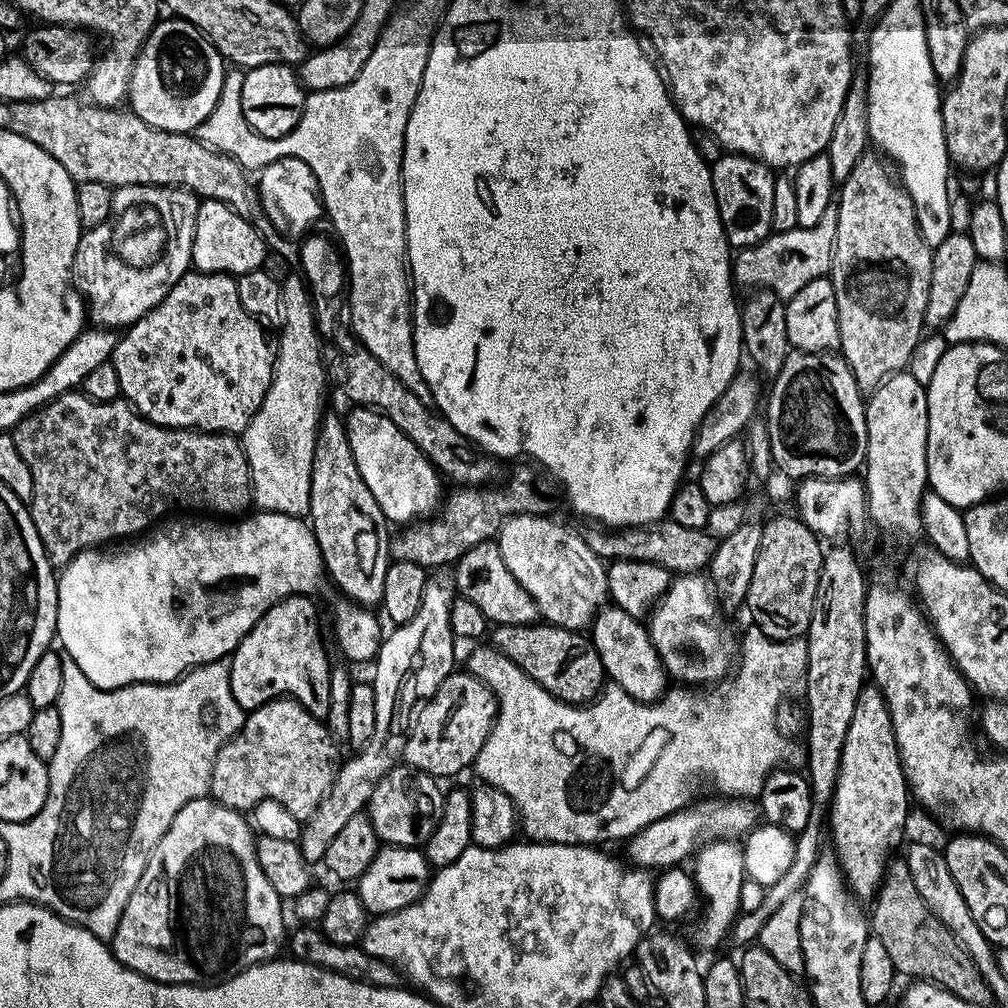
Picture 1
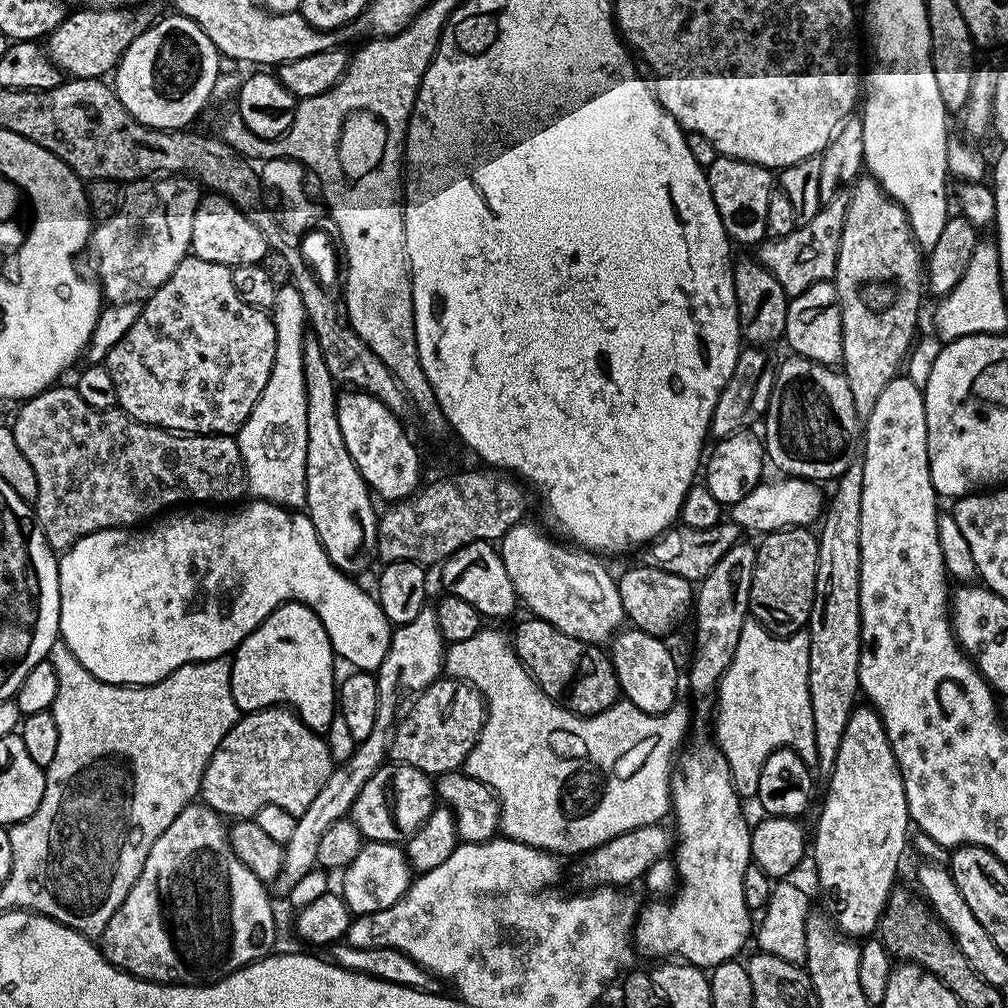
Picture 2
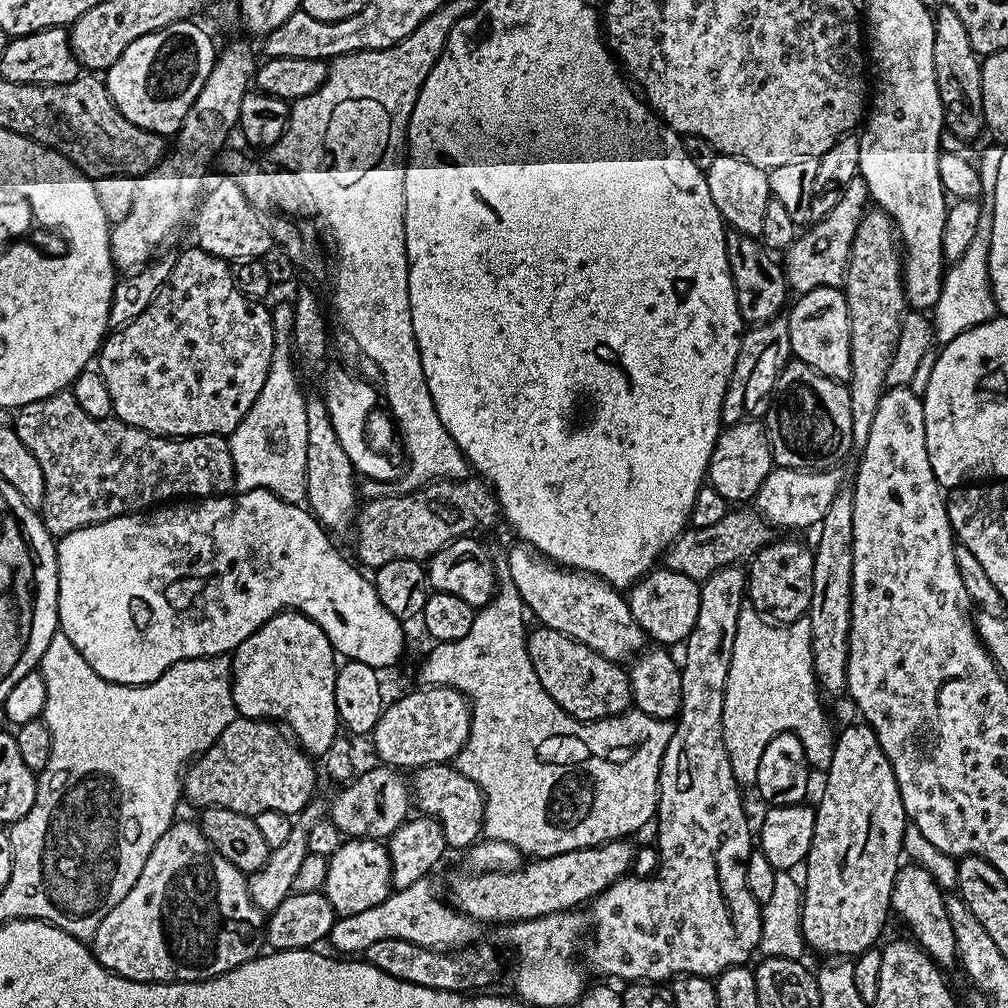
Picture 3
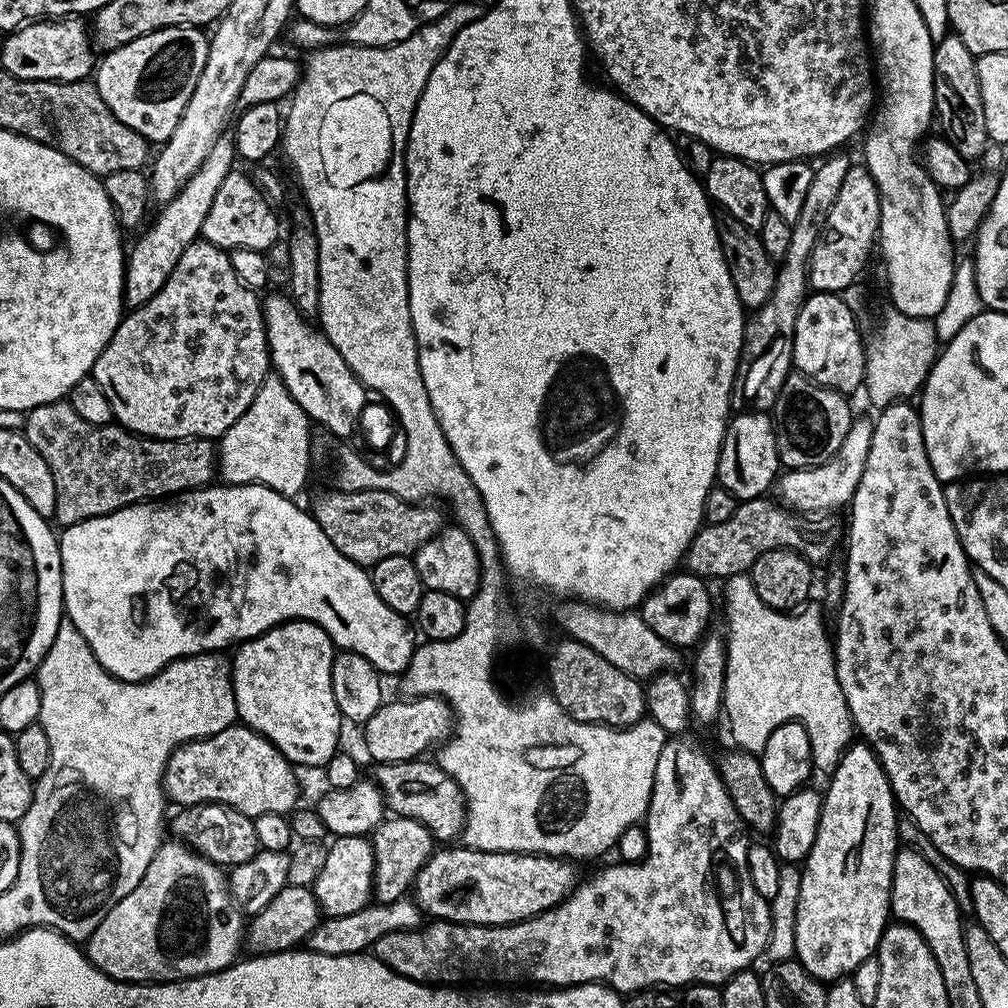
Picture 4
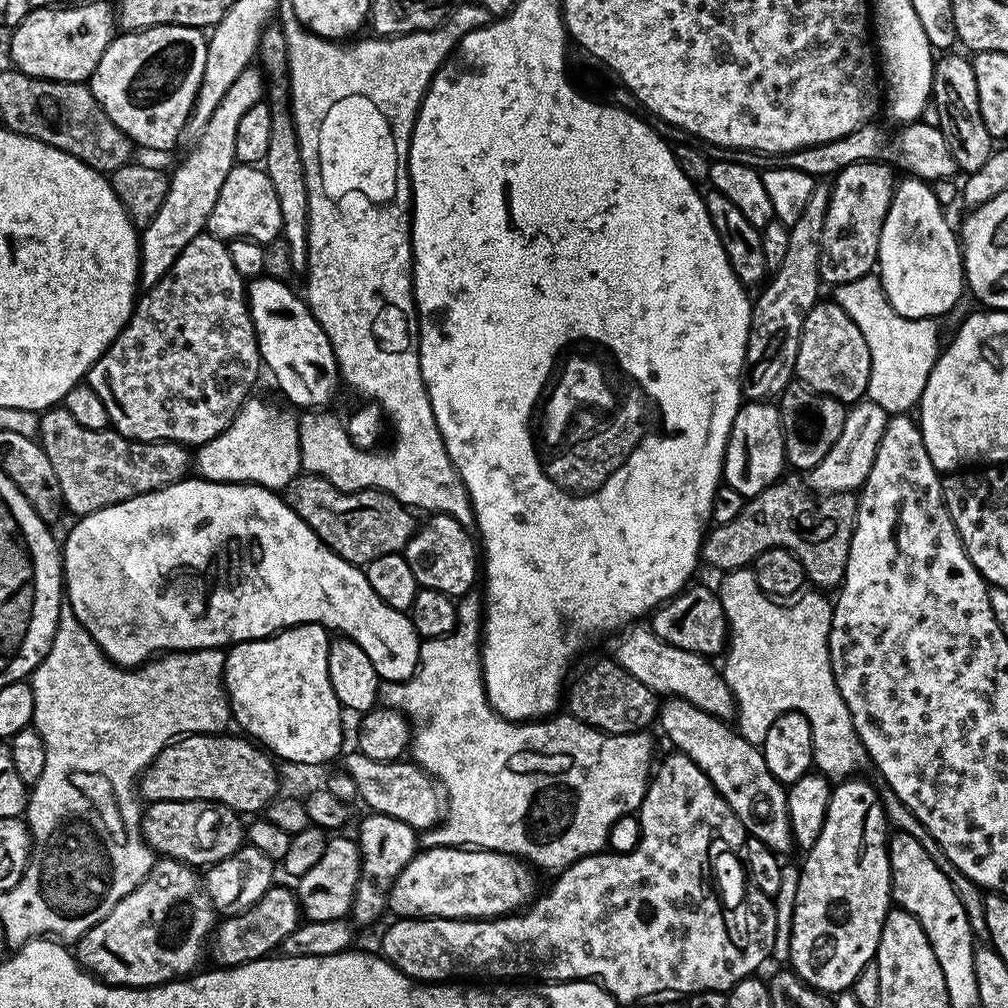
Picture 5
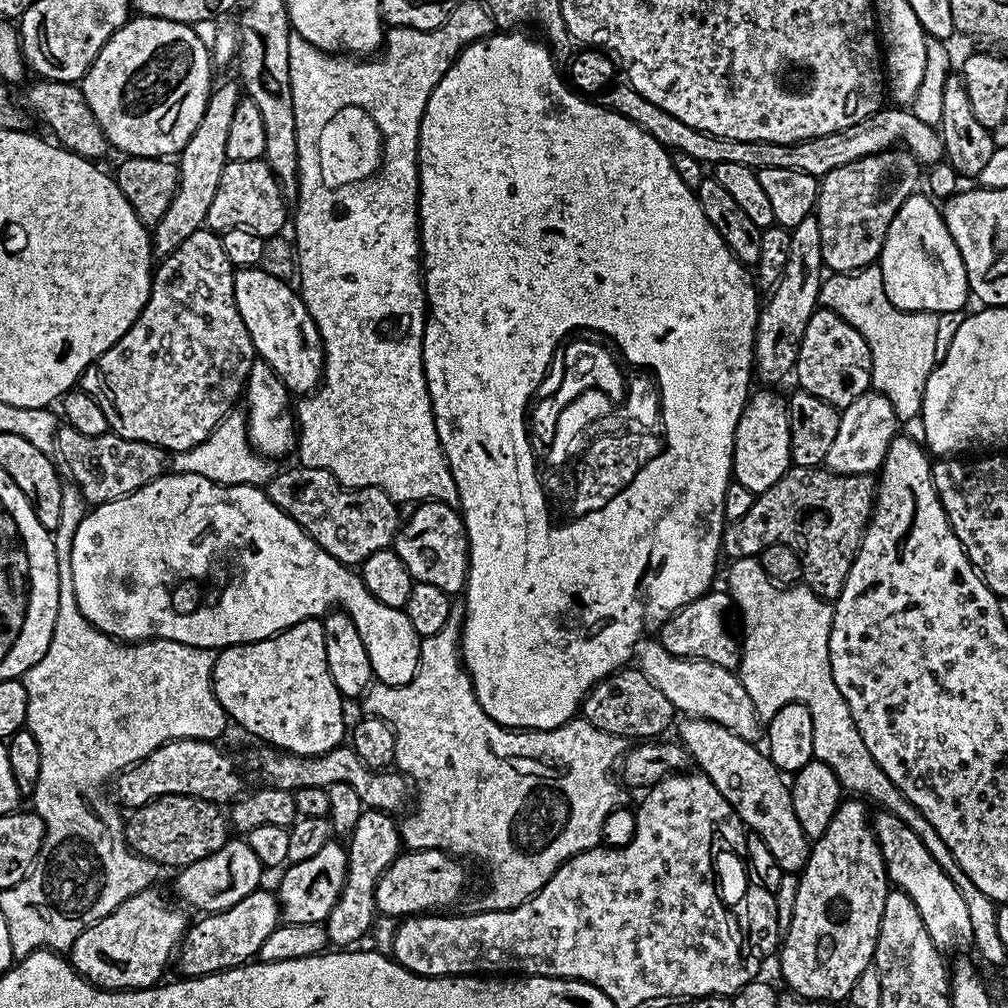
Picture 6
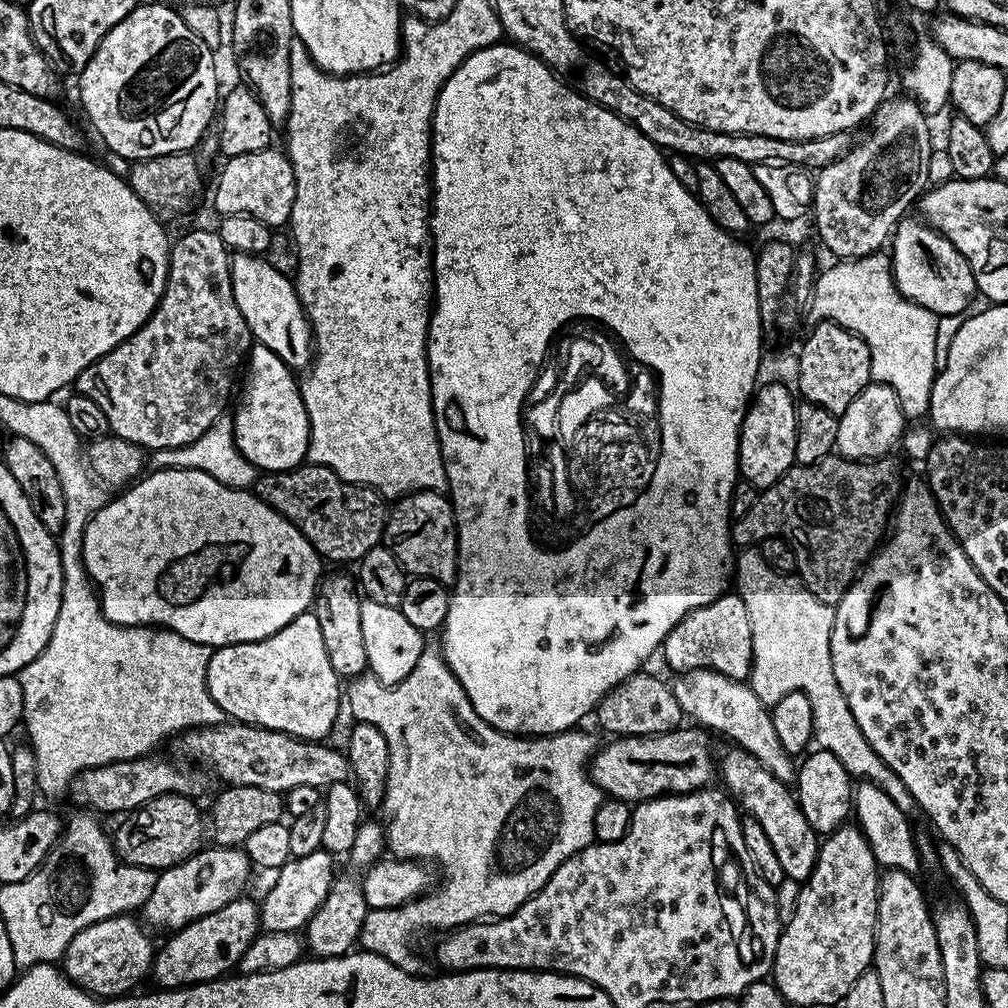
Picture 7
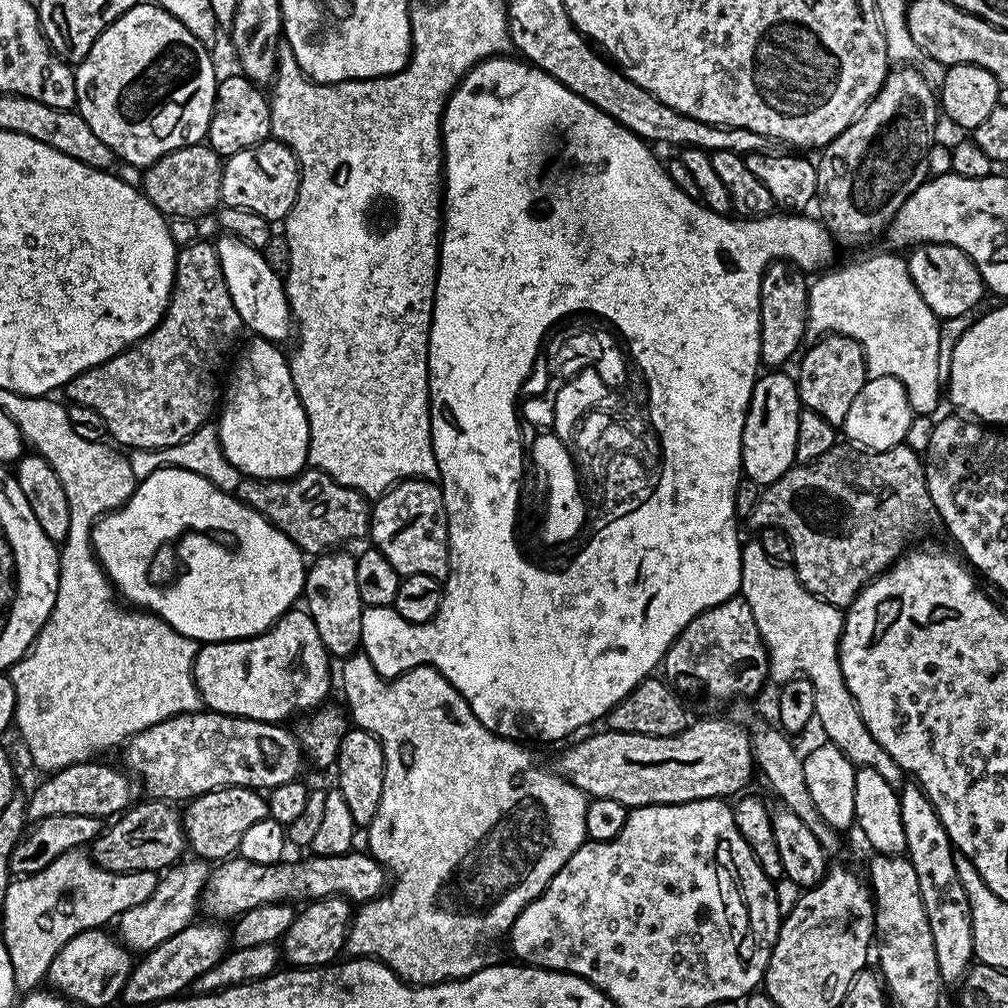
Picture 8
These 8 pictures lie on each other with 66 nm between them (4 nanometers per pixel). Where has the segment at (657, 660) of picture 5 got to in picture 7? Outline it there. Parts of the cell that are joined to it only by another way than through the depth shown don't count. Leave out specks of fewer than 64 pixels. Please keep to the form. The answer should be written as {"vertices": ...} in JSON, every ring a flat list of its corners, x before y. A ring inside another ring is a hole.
{"vertices":[[699,668,679,673,672,681,672,693,678,699,687,717,694,716,701,727,732,739,732,742,748,752,760,765,769,770,779,781,790,784,798,771,793,755,784,750,774,724,771,711,754,694,751,685,743,681,726,678,710,668]]}

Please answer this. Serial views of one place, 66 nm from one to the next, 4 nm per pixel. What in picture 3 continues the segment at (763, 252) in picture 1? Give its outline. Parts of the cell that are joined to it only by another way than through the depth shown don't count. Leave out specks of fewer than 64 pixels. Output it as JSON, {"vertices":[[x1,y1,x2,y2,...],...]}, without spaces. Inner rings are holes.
{"vertices":[[857,178,850,182,850,186,846,186,846,194,842,194,838,206,834,206,830,214,804,230,809,232,801,231,797,235,796,241,782,256,784,277,788,279,788,287,793,293,809,292,815,288,840,288,843,285,844,275,848,273,852,243,858,234,858,226,864,213,869,211,869,208,868,187,864,180]]}

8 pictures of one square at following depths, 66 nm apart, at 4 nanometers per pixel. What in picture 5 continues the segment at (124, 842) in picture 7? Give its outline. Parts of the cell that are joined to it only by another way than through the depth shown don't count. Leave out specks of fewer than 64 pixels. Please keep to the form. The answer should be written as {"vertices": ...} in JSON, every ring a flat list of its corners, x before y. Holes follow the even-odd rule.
{"vertices":[[153,800,143,809,140,831,157,857,178,860,181,864,204,870,245,847,246,824,240,820,243,820,241,813,224,804,215,804,213,800]]}

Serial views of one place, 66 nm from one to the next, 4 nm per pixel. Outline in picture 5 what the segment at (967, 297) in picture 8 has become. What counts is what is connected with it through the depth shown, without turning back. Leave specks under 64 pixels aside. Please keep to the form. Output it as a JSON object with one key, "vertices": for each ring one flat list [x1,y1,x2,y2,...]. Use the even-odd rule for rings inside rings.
{"vertices":[[919,178,913,181,913,184,901,183,892,195,890,210,882,222,878,275,890,306,894,306,894,310,898,310,902,318,940,318,966,290,962,245,954,228,948,225,948,220,944,217,946,208,932,193,931,183]]}

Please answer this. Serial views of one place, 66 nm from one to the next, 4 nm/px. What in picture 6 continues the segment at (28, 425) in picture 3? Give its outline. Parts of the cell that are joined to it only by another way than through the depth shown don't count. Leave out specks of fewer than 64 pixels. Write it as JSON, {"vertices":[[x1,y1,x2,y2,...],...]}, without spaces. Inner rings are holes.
{"vertices":[[64,426,58,432,58,452,64,455,63,467,66,472,68,467,71,483,79,488,85,501,92,506,128,496,166,472,165,449,115,434,78,434,78,430]]}

